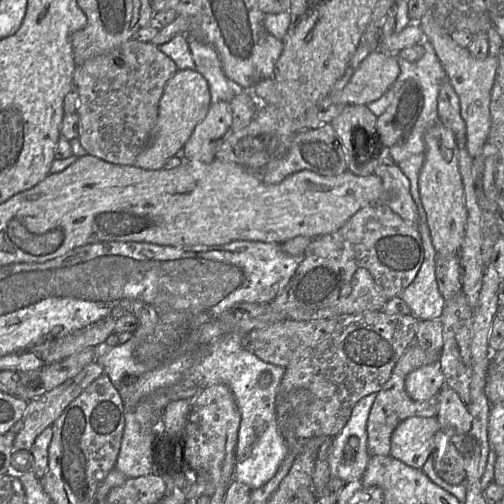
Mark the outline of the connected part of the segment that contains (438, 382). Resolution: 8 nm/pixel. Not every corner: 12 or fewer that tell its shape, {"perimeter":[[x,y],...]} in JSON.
{"perimeter":[[437,363],[419,367],[405,378],[415,401],[436,396],[445,377]]}

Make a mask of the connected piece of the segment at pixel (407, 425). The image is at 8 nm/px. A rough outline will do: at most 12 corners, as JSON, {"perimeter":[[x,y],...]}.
{"perimeter":[[410,417],[389,455],[421,469],[434,452],[436,417]]}

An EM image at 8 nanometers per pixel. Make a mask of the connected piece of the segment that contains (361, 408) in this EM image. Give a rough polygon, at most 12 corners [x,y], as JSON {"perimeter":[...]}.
{"perimeter":[[374,393],[361,398],[333,439],[330,474],[361,480],[369,463],[367,420]]}

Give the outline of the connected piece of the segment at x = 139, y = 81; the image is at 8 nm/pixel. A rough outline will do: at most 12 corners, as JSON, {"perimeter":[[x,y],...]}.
{"perimeter":[[130,39],[76,66],[79,141],[133,165],[178,68]]}

